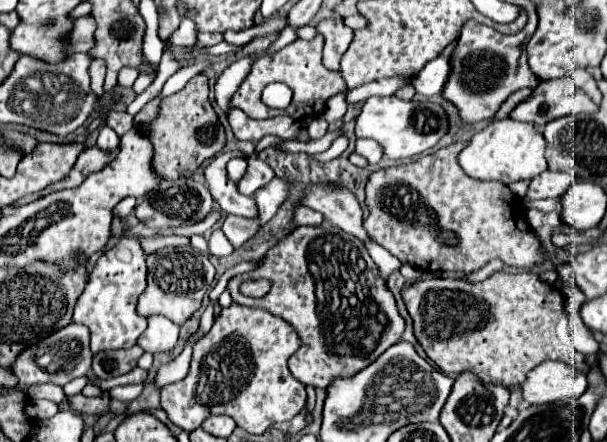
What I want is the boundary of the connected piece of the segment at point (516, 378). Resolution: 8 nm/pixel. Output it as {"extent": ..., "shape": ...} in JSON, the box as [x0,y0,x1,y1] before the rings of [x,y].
{"extent":[403,270,589,388],"shape":[[[499,270],[479,284],[469,284],[455,278],[433,278],[403,288],[403,300],[413,318],[419,344],[445,374],[473,372],[487,384],[499,384],[509,388],[515,384],[523,384],[529,370],[545,360],[561,360],[581,372],[589,370],[585,354],[575,352],[555,334],[557,322],[565,316],[565,300],[561,290],[549,282],[541,282],[539,274],[535,272],[507,274]]]}

